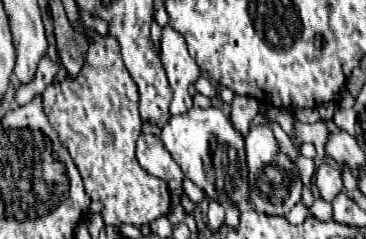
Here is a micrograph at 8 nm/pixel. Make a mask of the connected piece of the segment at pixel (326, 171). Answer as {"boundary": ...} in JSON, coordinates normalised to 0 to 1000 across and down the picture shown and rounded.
{"boundary":[[[885,678],[863,711],[863,778],[874,795],[874,820],[891,845],[907,845],[940,787],[940,770],[934,770],[934,711],[923,695],[907,695],[902,678]]]}

